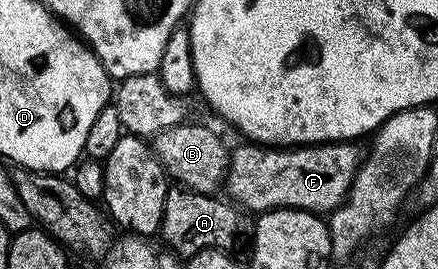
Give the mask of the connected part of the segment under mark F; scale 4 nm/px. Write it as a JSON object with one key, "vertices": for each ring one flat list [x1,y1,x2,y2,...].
{"vertices":[[353,141,293,148,245,145,230,150,230,172,224,190,237,205,250,212,283,208,333,212,345,202,358,167,364,161,363,151,358,151]]}

